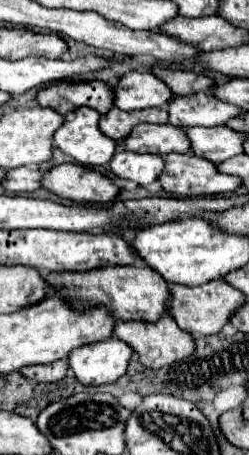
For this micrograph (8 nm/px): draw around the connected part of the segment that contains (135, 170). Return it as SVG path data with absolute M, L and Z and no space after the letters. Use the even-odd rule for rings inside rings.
M117 149L109 167L111 167L111 173L121 179L147 185L161 175L165 163L163 163L163 157L153 153L135 153L127 149Z

